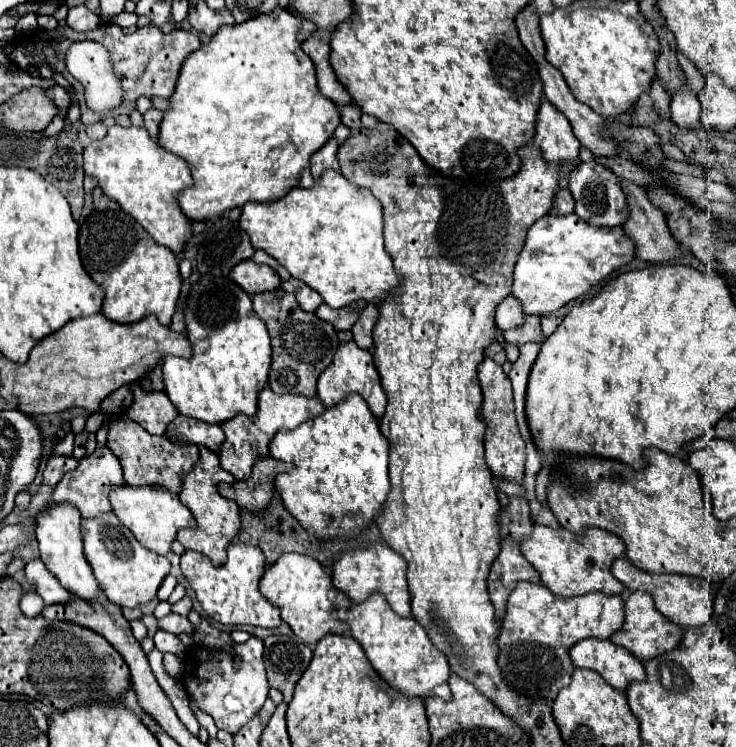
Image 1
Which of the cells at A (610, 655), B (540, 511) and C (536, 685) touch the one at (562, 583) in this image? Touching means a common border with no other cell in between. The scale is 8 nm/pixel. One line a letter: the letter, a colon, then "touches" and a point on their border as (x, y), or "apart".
A: apart
B: touches (546, 525)
C: touches (580, 594)

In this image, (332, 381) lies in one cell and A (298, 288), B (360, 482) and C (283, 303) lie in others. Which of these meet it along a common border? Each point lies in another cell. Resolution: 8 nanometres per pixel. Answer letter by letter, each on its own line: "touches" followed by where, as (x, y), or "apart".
A: apart
B: touches (364, 401)
C: touches (324, 370)

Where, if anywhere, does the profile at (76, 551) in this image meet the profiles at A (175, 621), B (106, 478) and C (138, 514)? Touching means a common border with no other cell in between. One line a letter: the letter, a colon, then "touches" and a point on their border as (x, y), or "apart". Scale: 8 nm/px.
A: apart
B: touches (67, 504)
C: apart

